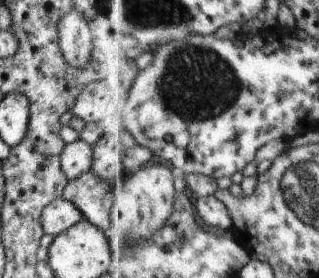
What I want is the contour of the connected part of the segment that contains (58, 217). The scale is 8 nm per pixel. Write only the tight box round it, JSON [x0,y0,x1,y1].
[40,197,83,237]

